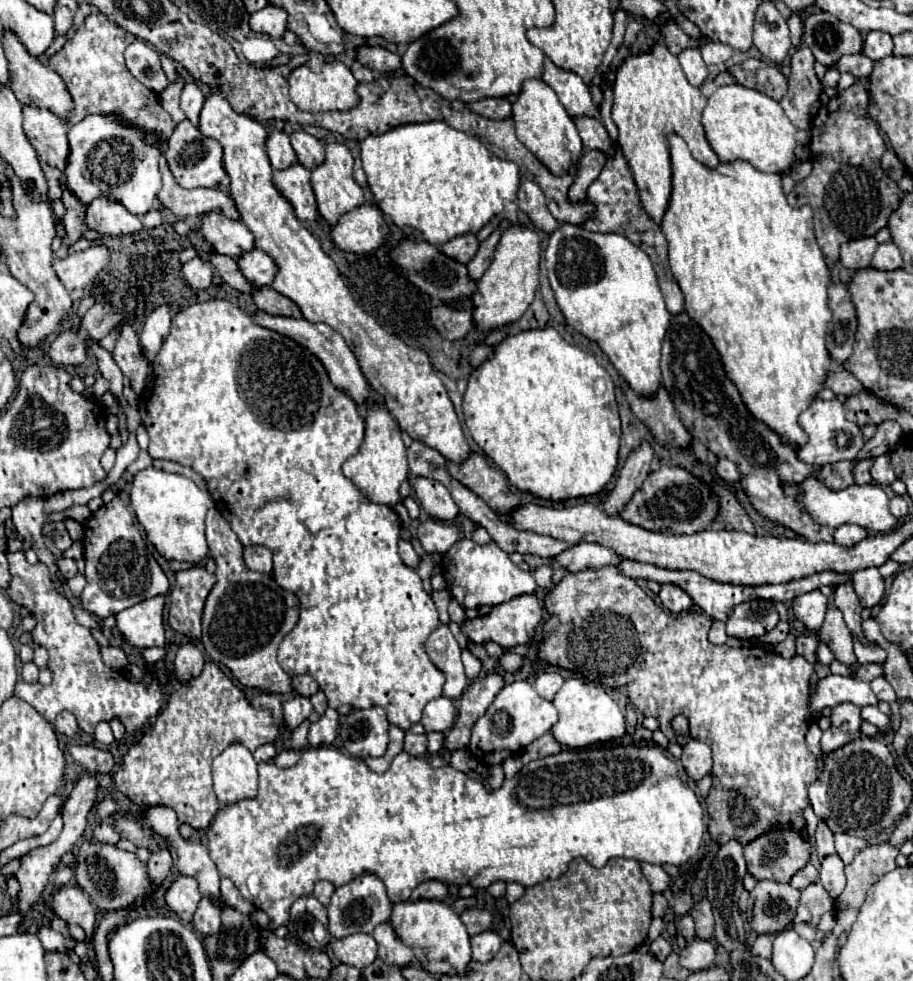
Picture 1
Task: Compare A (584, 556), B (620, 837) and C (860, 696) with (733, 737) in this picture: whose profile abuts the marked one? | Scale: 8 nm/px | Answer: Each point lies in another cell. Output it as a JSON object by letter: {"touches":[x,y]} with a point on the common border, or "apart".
{"A":{"touches":[592,567]},"B":{"touches":[706,813]},"C":{"touches":[808,707]}}

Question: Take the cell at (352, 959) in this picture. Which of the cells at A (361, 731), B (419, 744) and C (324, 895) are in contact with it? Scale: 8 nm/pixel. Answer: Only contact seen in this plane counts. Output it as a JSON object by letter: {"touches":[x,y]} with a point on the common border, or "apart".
{"A":"apart","B":"apart","C":"apart"}

